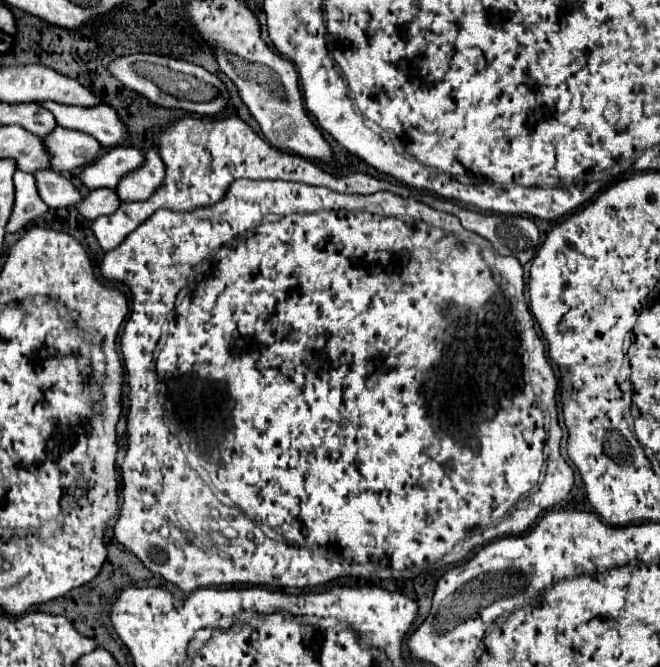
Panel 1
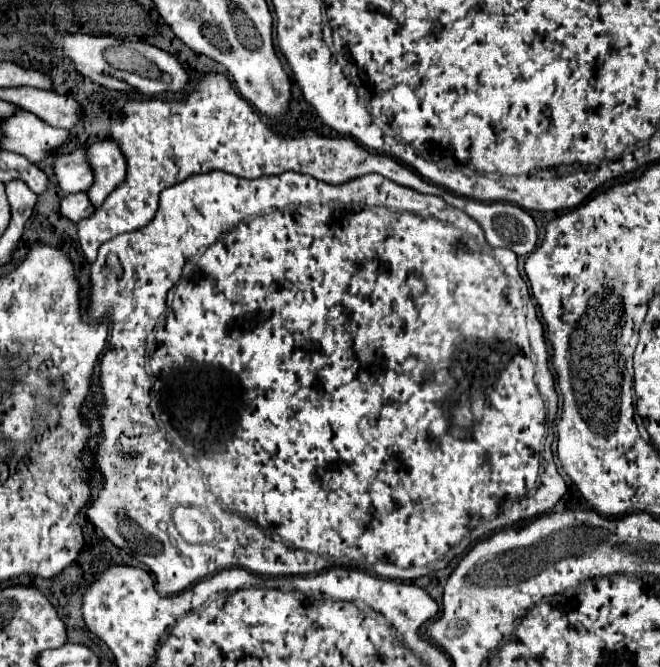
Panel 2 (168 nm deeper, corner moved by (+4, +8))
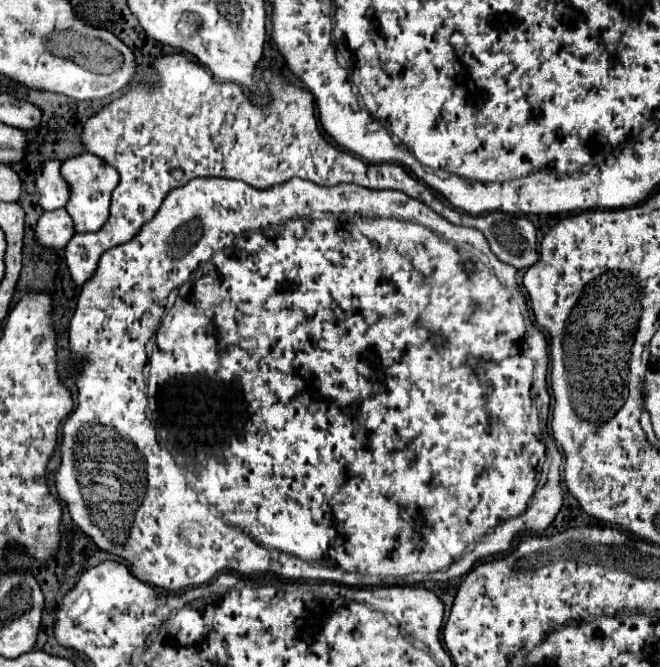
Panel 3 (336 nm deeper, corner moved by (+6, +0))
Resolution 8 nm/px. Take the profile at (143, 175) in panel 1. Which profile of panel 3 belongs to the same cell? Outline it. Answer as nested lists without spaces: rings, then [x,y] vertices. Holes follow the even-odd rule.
[[[84,152],[80,156],[72,156],[64,160],[60,166],[60,174],[70,186],[70,200],[66,204],[66,210],[72,216],[76,232],[100,230],[110,216],[110,194],[118,186],[118,172],[98,156]]]

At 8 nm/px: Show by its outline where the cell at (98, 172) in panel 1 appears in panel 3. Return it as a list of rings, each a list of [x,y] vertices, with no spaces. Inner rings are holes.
[[[46,160],[34,174],[38,206],[44,212],[64,208],[68,202],[68,184],[60,176],[60,160]]]

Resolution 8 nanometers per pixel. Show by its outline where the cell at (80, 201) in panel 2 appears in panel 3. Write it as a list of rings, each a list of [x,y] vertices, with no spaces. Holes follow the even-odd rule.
[[[64,208],[56,212],[44,212],[36,222],[34,236],[40,246],[50,250],[62,250],[74,236],[72,218],[68,216],[68,212],[64,212]]]

